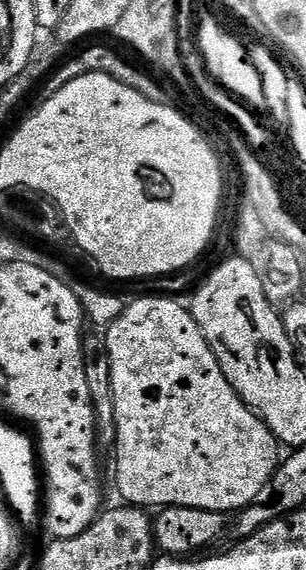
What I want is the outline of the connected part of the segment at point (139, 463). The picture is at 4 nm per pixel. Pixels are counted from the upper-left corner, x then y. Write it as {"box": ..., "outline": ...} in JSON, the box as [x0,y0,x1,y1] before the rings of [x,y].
{"box":[104,293,280,513],"outline":[[[158,293],[143,294],[143,299],[134,299],[123,306],[120,317],[112,321],[105,328],[104,338],[108,349],[108,361],[112,361],[112,397],[116,401],[116,433],[118,438],[113,448],[114,454],[114,483],[123,495],[125,502],[131,507],[143,509],[161,509],[163,507],[191,507],[192,509],[208,509],[223,513],[237,513],[243,507],[249,507],[261,496],[264,485],[268,485],[270,478],[280,462],[280,444],[274,434],[267,429],[264,421],[254,410],[246,405],[243,399],[228,385],[200,325],[190,315],[185,306],[177,303],[177,298],[163,297]]]}

